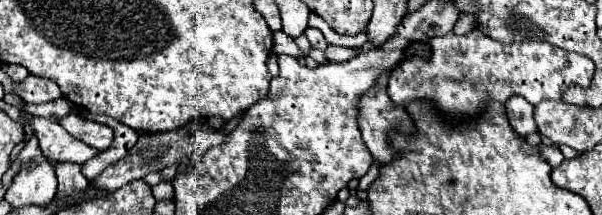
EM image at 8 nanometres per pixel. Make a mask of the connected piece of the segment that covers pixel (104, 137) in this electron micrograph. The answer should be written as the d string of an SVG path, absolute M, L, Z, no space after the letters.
M66 114L66 116L58 118L58 124L62 128L66 128L66 132L70 132L74 138L78 138L84 144L96 148L98 152L106 150L112 144L112 136L114 136L112 128L108 128L104 124L84 120L78 114Z

